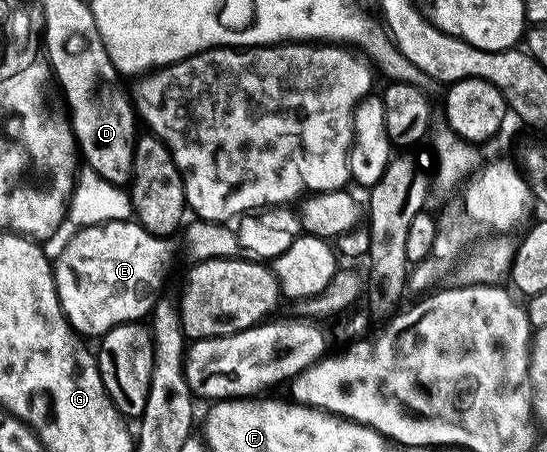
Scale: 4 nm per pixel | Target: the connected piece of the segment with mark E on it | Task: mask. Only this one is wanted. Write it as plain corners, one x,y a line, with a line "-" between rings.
134,219
78,229
74,233
60,255
55,256
52,265
58,285
58,298
62,302
61,309
74,332
82,337
89,337
88,335
101,337
114,326
125,322
139,322
144,319
142,317
147,314
149,316
156,305
156,293
174,259
173,240
150,234

